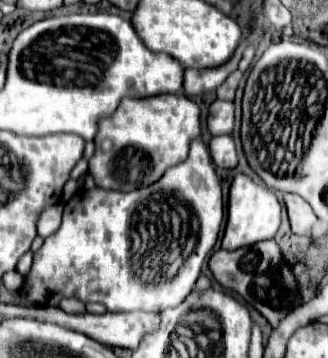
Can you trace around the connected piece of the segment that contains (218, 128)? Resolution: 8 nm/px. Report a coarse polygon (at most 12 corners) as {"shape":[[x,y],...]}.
{"shape":[[234,103],[210,105],[208,129],[226,135],[234,129]]}

